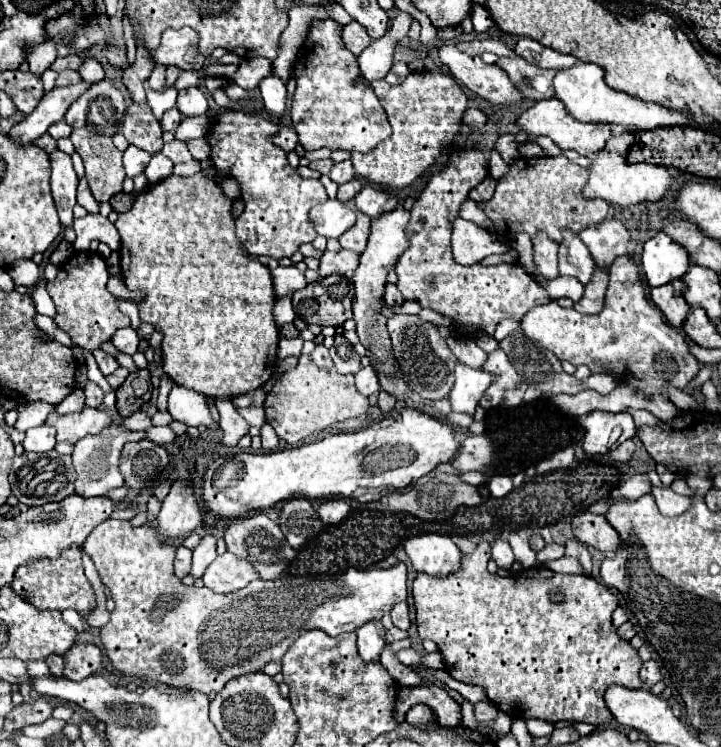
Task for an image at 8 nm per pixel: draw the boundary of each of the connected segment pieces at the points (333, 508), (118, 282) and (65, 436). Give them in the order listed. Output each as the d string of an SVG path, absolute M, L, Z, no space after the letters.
M335 498L335 500L323 502L317 508L317 512L319 512L319 516L321 516L321 520L325 524L339 524L349 512L349 504L345 500L341 500L341 498Z
M111 275L109 277L107 290L109 290L115 298L130 300L135 303L143 300L143 294L141 292L131 292L126 288L124 280L120 275Z
M85 408L83 412L65 414L65 416L51 412L45 424L57 428L57 442L75 444L87 434L99 434L99 430L107 428L111 424L111 416L107 410L97 410L97 408Z

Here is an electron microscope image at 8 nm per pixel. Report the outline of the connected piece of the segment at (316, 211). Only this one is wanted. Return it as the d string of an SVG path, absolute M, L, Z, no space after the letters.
M327 200L311 210L315 230L325 238L339 238L355 224L355 212L339 200Z

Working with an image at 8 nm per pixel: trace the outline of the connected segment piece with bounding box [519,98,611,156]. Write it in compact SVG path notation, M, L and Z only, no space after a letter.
M557 98L537 102L533 108L529 108L519 118L519 126L529 136L549 136L549 138L553 138L553 142L559 148L575 150L575 152L579 152L583 156L597 154L599 150L603 150L603 146L611 138L611 126L609 124L603 124L603 122L579 122L579 120L575 120L575 118L571 118L571 114L567 114L567 108L563 108L563 102L559 102Z

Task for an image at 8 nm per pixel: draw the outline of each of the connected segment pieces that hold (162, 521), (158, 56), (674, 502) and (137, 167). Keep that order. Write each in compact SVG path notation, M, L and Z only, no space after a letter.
M183 480L173 482L171 492L163 500L161 512L157 516L157 530L167 540L183 540L187 538L195 528L201 526L203 514L199 500L191 486L187 486Z
M193 28L181 30L165 30L161 36L159 48L153 52L153 60L163 66L177 66L181 70L203 70L207 58L199 54L197 40Z
M653 488L651 494L655 496L657 506L659 506L663 516L679 516L691 506L691 498L689 496L675 494L671 488Z
M129 146L129 148L123 152L125 172L127 172L127 176L131 176L131 178L137 176L137 174L141 174L141 172L147 168L149 160L151 160L151 154L139 150L137 146Z

